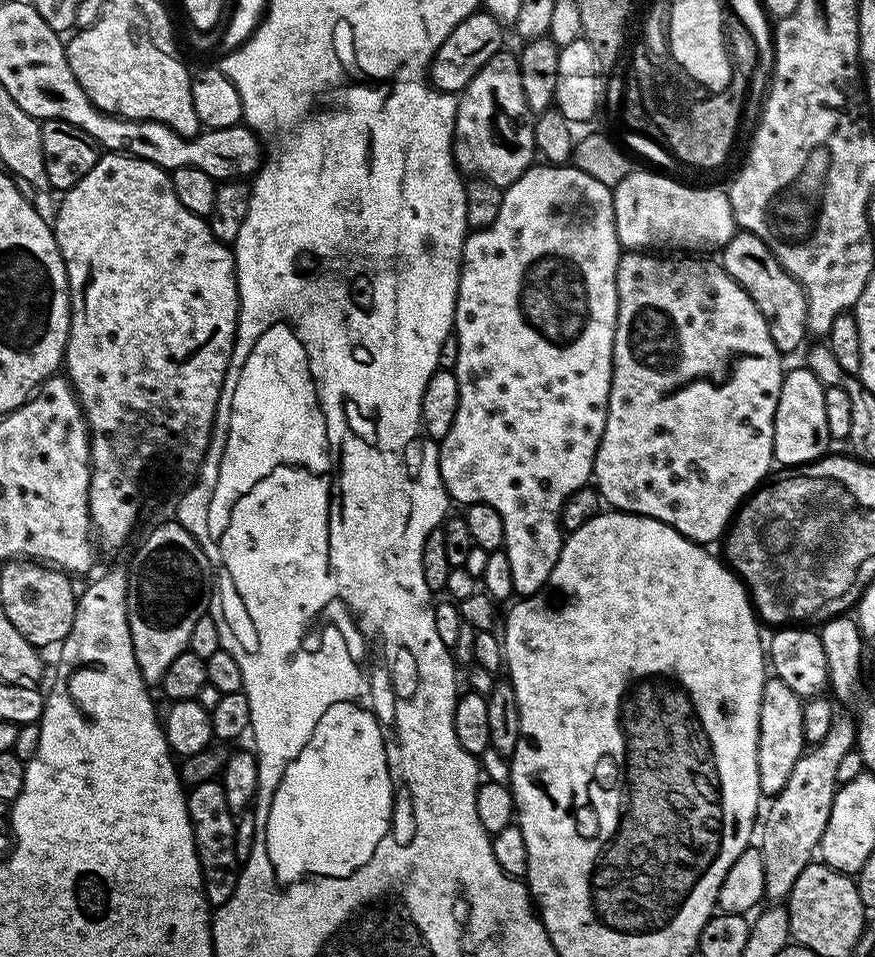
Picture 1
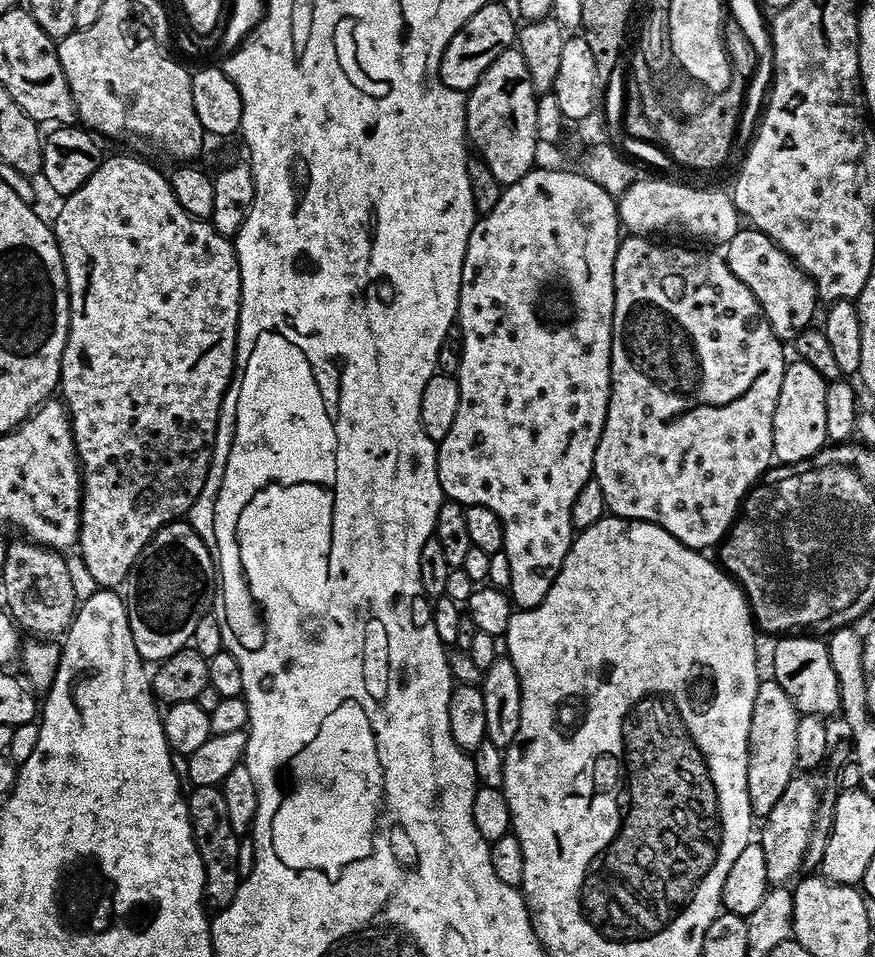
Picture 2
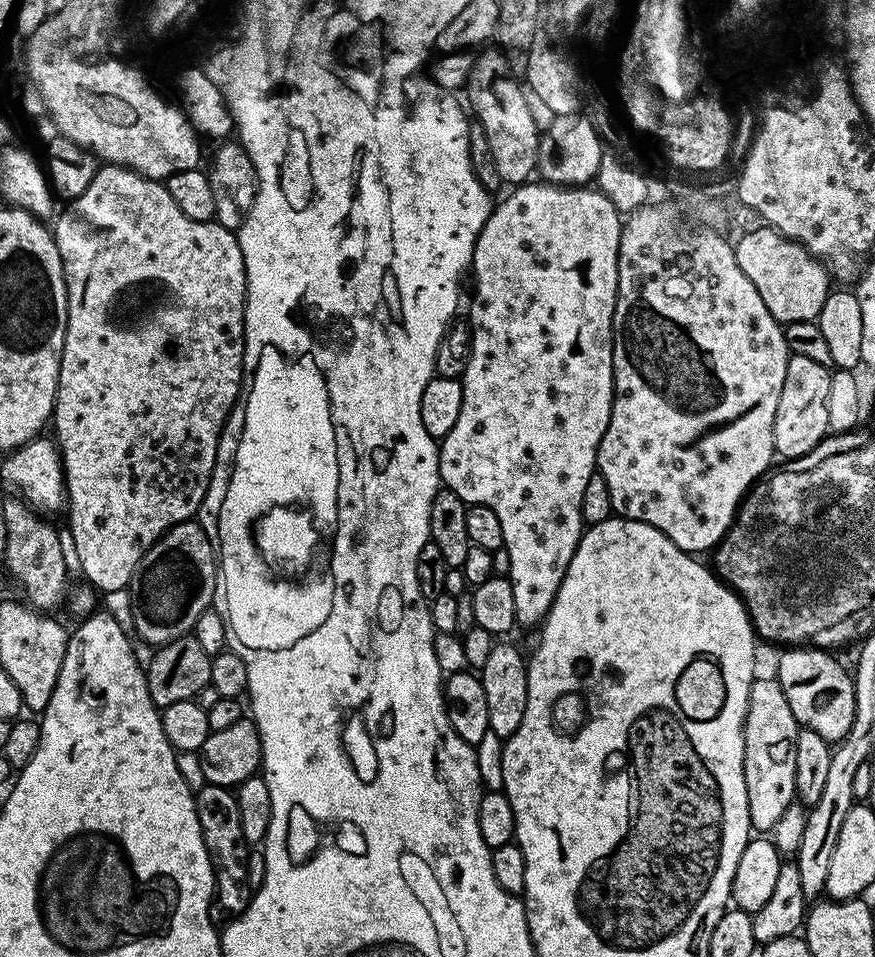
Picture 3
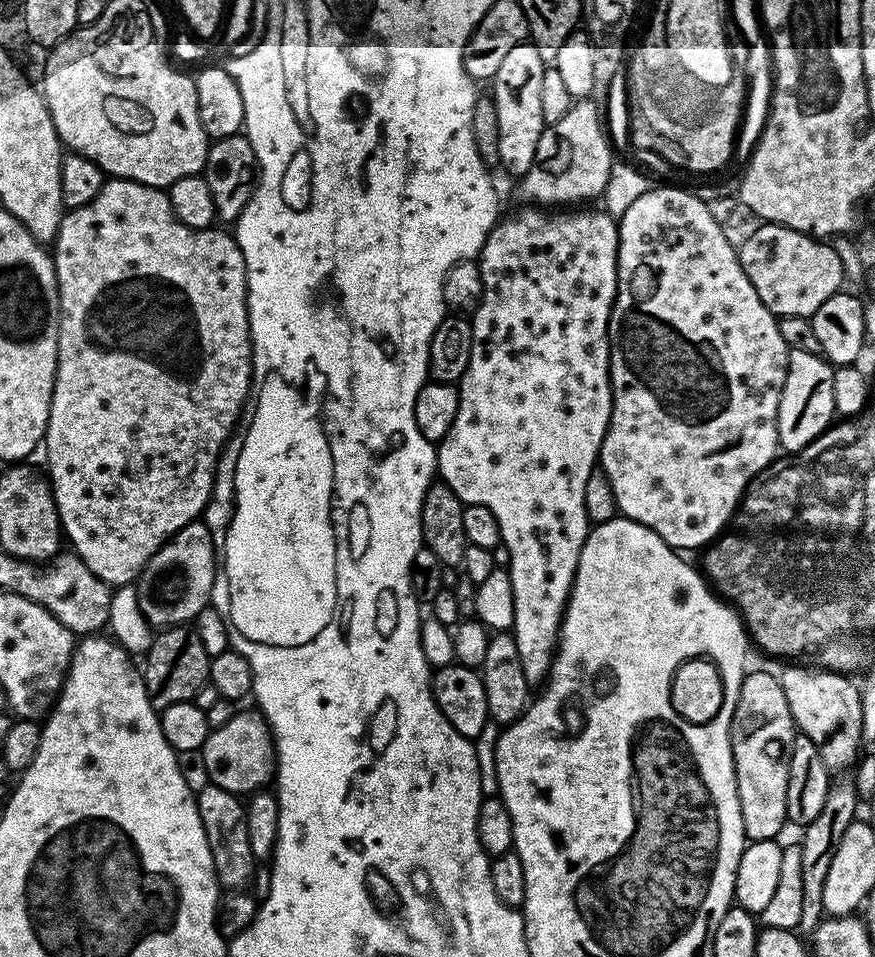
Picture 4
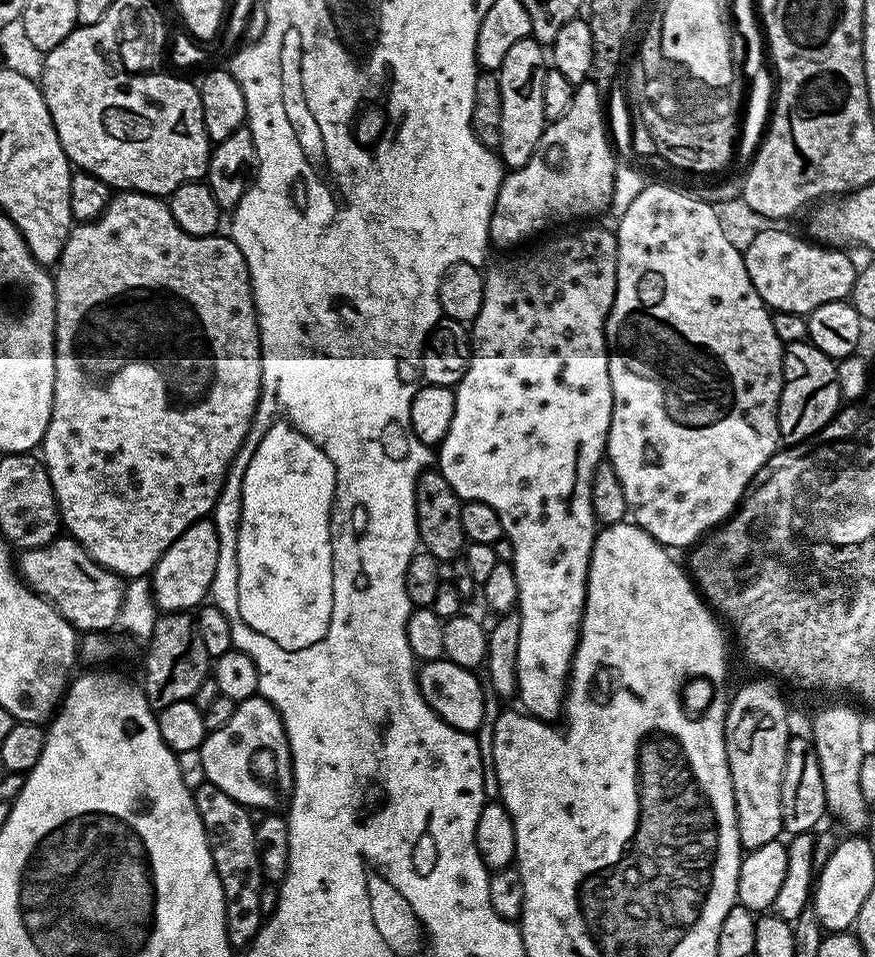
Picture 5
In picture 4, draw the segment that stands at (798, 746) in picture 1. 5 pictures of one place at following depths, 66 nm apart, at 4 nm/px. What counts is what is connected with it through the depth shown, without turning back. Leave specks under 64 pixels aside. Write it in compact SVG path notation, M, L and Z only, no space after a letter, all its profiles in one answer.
M752 672L745 675L740 687L740 697L732 715L732 757L736 771L736 789L738 802L742 810L742 826L744 835L749 841L776 840L784 824L789 823L786 806L786 790L790 782L790 758L792 743L796 741L797 726L792 721L790 706L786 702L786 694L780 685L780 677L772 672Z

